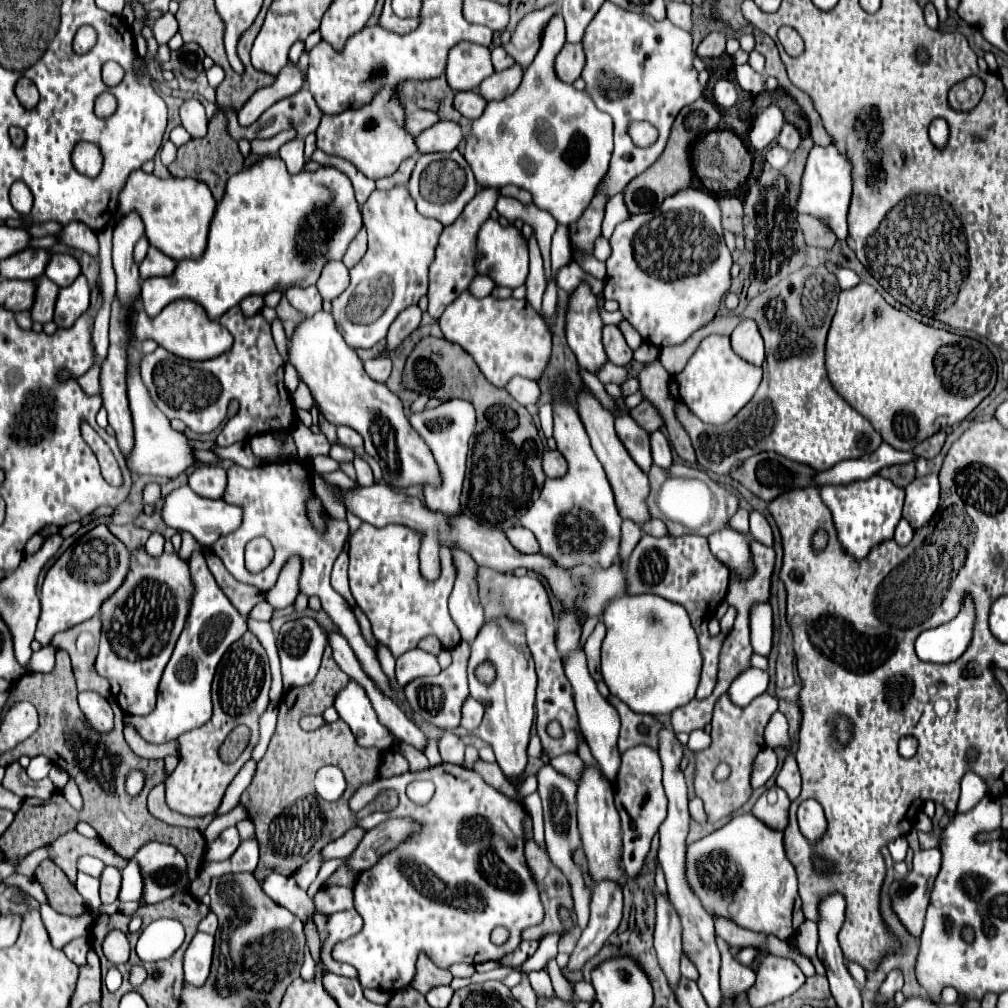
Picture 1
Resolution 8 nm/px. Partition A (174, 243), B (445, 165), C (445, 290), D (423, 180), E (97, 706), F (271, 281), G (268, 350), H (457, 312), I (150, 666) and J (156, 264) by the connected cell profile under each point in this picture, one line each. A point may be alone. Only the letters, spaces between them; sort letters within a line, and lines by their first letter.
A
B D
C
E
F
G
H
I
J

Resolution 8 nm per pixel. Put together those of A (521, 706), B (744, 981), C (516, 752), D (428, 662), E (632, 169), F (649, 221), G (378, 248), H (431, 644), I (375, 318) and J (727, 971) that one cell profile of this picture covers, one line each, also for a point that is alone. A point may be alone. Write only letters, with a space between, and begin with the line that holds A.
A C
B J
D
E
F
G I
H

